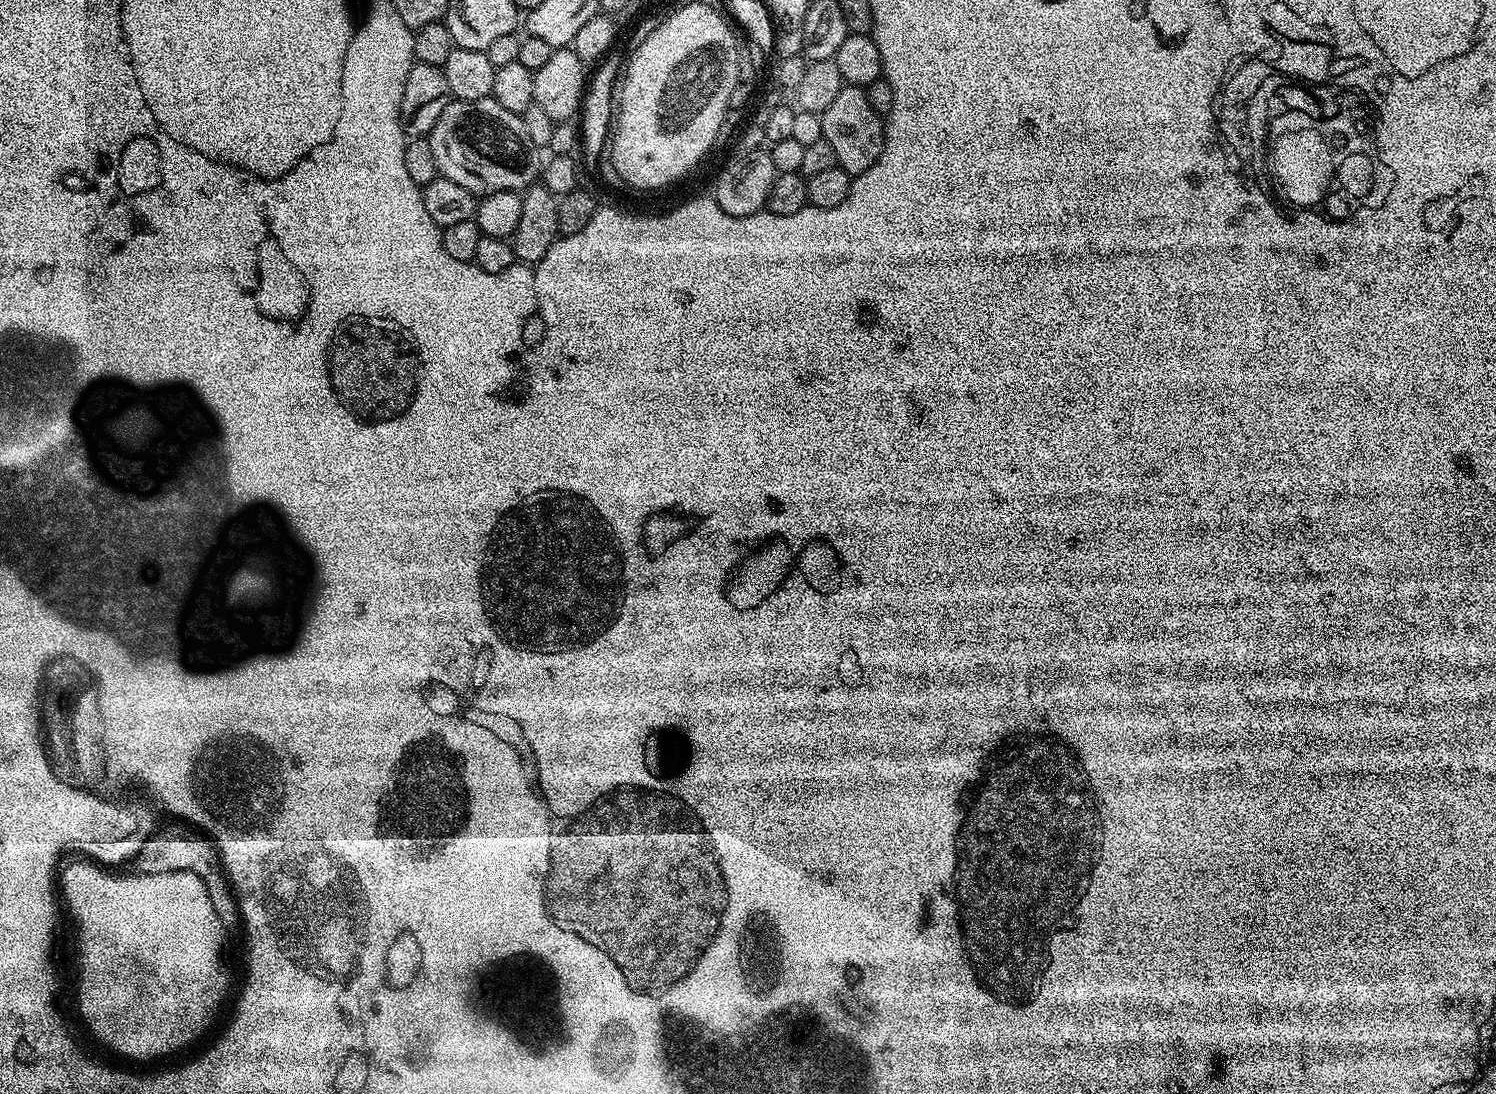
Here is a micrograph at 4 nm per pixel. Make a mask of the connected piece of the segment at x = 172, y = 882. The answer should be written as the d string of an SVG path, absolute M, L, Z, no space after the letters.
M72 864L64 872L64 900L68 903L68 908L72 911L72 916L76 919L76 928L80 931L80 977L76 980L76 1004L80 1007L80 1016L88 1023L88 1028L105 1044L108 1048L113 1048L120 1056L129 1056L132 1060L152 1060L155 1056L168 1056L171 1052L176 1052L179 1048L187 1046L191 1040L196 1040L208 1028L208 1023L216 1016L216 1011L220 1008L220 1003L224 1000L224 995L228 992L228 972L224 969L224 924L220 921L220 916L216 913L216 904L212 901L212 896L208 893L208 888L203 875L198 878L193 876L171 876L167 870L152 872L153 870L140 870L136 876L115 876L112 872L103 872L100 868L95 868L92 864Z

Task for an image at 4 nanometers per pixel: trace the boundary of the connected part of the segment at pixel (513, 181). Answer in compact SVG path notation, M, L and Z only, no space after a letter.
M491 98L474 102L452 100L446 106L446 110L442 110L442 118L434 122L427 139L434 152L439 175L450 178L450 182L458 182L458 186L466 186L466 190L470 190L477 198L495 192L523 193L525 188L531 188L537 183L542 172L542 159L540 160L542 152L534 146L534 142L530 142L530 134L526 134L523 115L505 110Z

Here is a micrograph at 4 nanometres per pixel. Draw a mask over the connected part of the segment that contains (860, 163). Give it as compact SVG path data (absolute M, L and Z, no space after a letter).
M845 84L842 90L838 90L834 102L830 102L830 106L820 113L820 121L823 140L830 142L830 147L834 149L837 165L852 178L870 170L870 166L878 162L884 145L884 120L874 110L874 106L870 106L865 89Z

